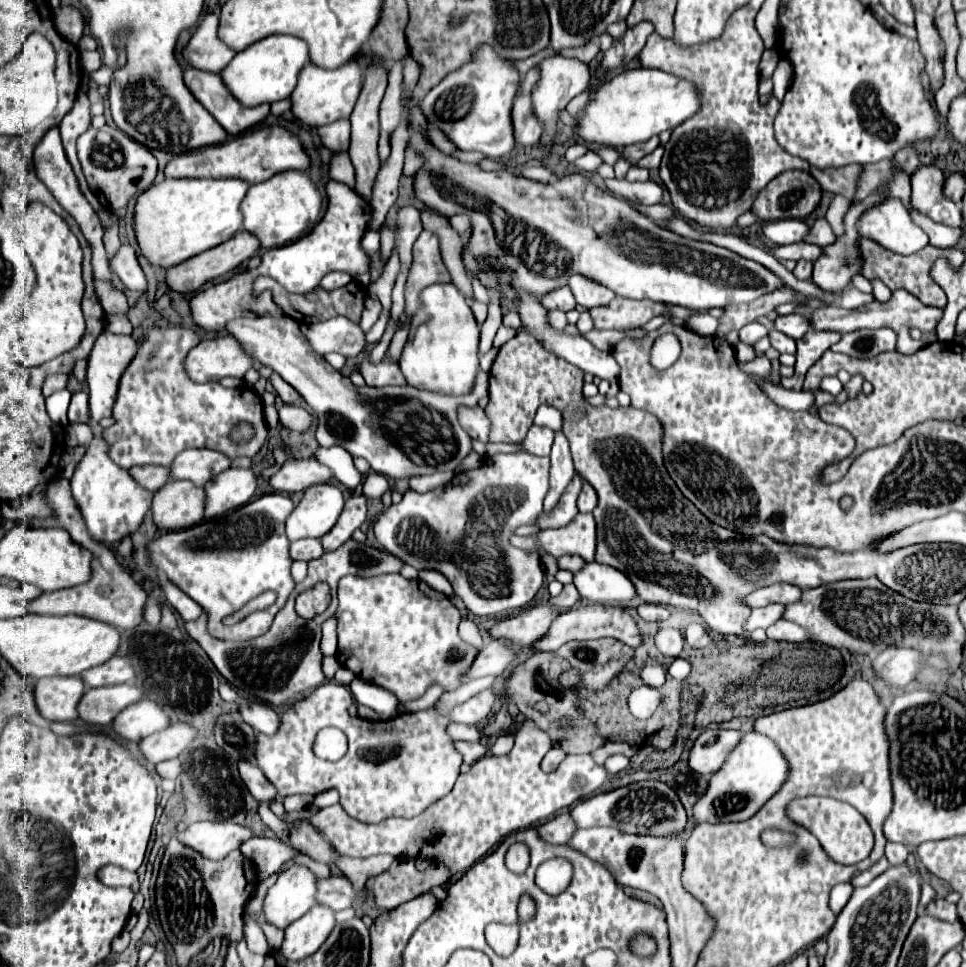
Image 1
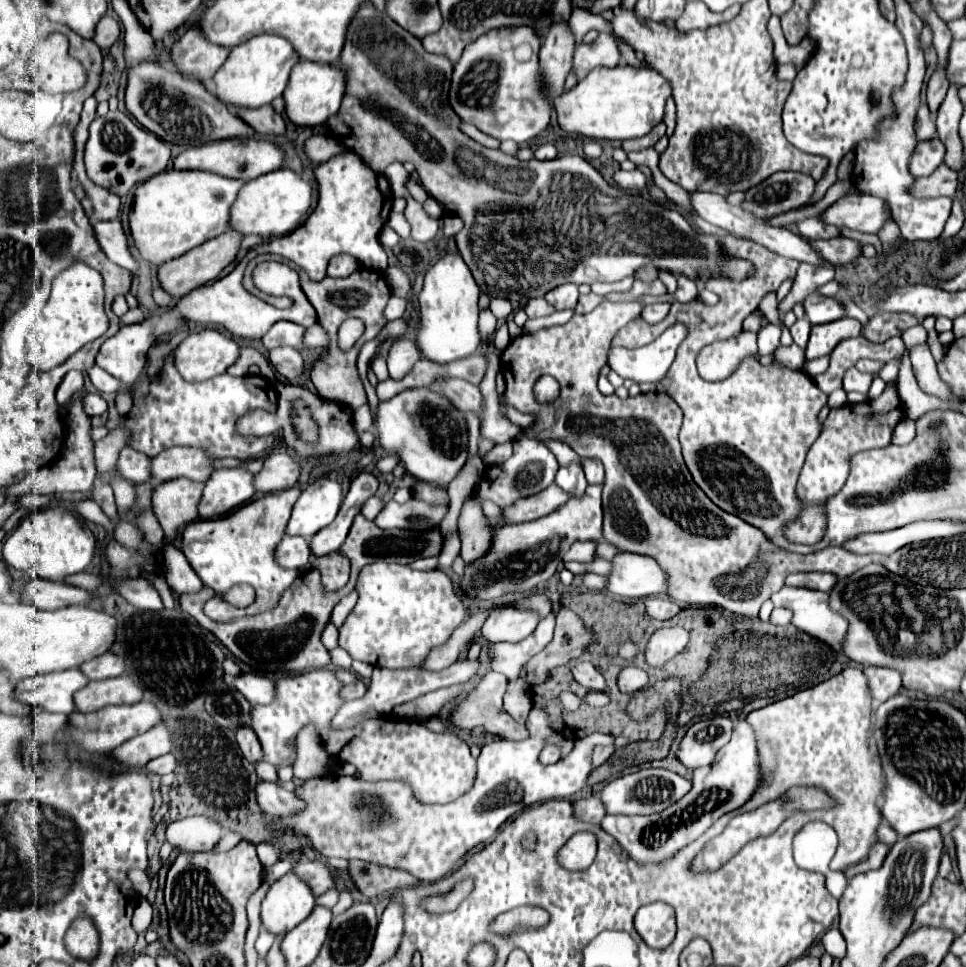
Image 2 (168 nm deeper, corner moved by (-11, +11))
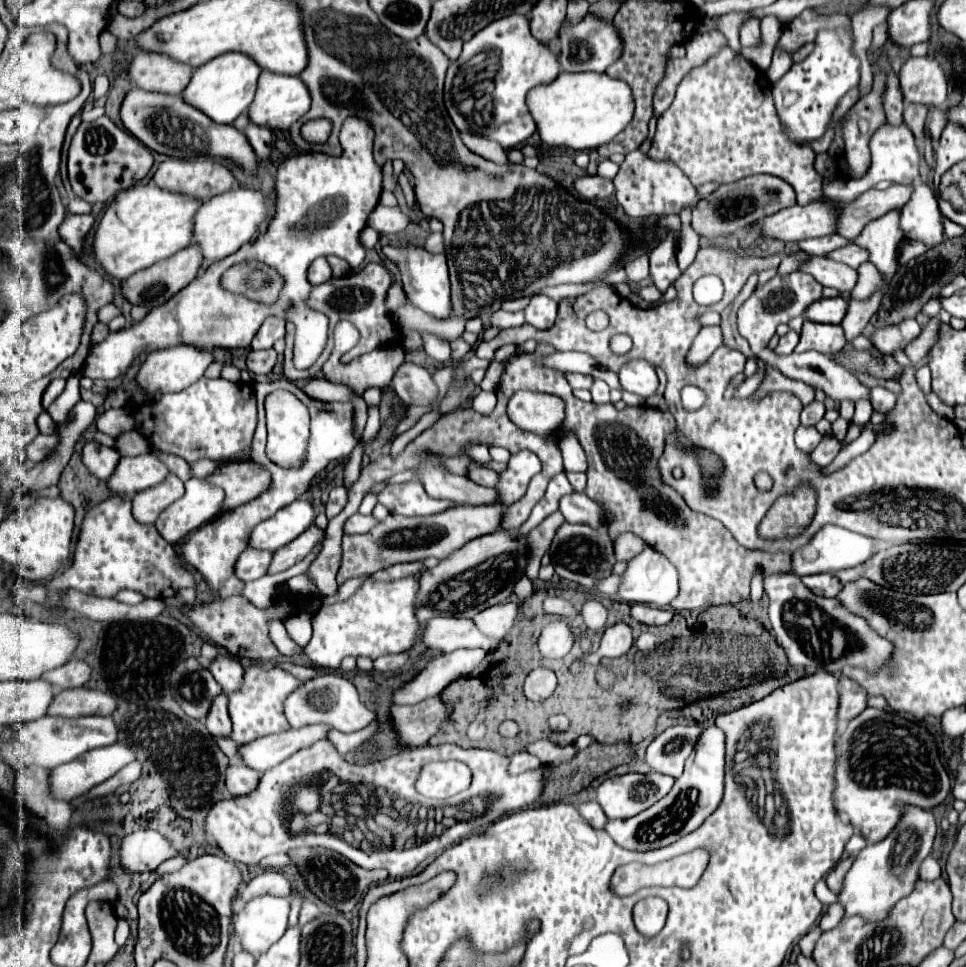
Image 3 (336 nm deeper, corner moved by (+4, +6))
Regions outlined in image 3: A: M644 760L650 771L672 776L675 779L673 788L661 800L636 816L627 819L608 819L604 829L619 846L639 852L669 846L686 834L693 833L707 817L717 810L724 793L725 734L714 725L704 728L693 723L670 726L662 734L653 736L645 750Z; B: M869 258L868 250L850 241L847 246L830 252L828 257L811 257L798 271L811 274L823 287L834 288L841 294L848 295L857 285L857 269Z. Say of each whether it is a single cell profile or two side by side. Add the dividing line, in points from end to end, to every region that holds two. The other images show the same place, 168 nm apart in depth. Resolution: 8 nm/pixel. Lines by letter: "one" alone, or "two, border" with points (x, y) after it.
A: two, border (703, 728), (696, 739), (692, 751), (685, 759), (681, 773), (675, 779)
B: two, border (828, 258), (841, 261), (856, 269)

